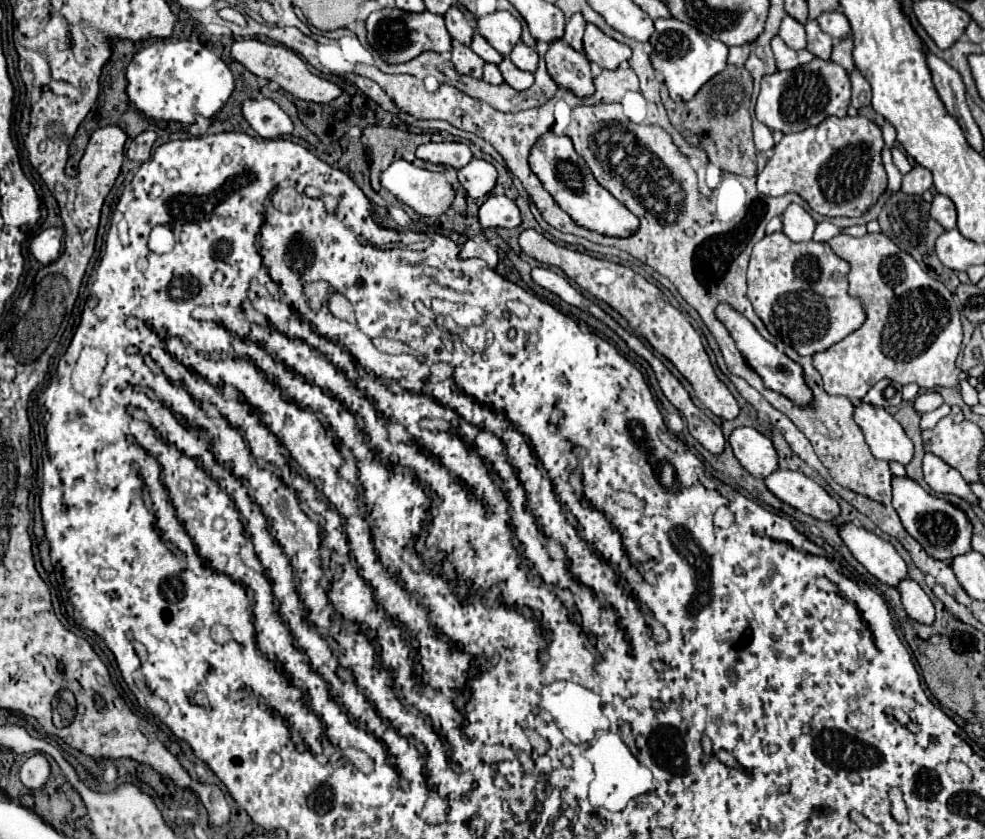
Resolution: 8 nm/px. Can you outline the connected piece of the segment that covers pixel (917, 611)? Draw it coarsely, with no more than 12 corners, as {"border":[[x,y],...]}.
{"border":[[912,579],[900,581],[904,609],[924,625],[936,619],[934,605]]}

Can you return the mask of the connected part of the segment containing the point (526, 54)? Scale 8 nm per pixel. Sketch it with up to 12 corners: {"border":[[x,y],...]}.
{"border":[[522,41],[510,59],[518,69],[534,73],[538,53]]}

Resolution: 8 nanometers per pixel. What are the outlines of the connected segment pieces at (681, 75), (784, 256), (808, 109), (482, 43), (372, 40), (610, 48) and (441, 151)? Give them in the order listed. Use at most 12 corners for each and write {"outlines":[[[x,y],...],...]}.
{"outlines":[[[672,17],[654,21],[650,61],[674,101],[728,63],[728,47]],[[772,233],[748,299],[770,335],[814,355],[864,323],[848,263]],[[834,61],[764,75],[754,111],[798,133],[846,117],[852,83]],[[474,31],[470,49],[488,63],[500,63],[502,55]],[[398,7],[366,19],[368,43],[390,65],[450,51],[436,13]],[[594,23],[584,33],[584,55],[602,69],[630,59],[628,45]],[[426,143],[416,157],[462,169],[472,161],[464,143]]]}

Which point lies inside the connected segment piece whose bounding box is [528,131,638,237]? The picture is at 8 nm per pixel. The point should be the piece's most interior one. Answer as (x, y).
(564, 174)

